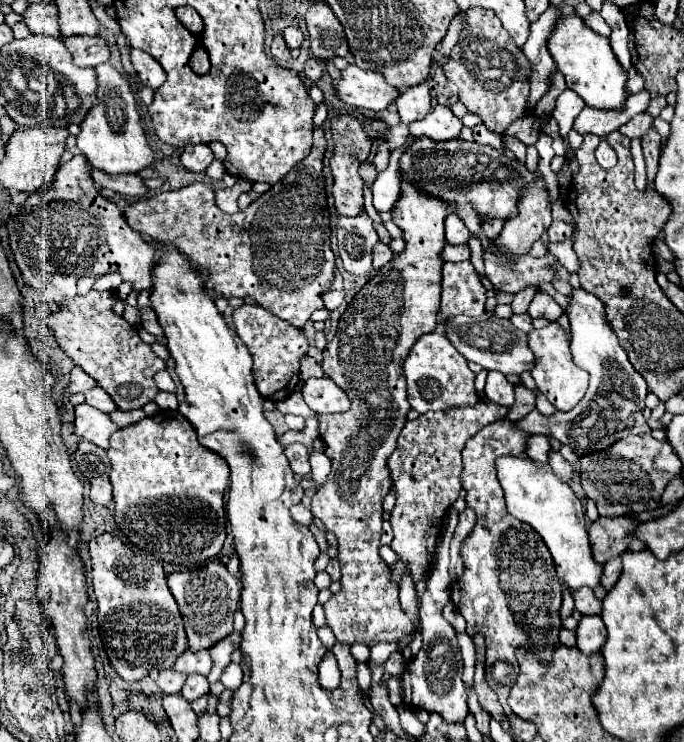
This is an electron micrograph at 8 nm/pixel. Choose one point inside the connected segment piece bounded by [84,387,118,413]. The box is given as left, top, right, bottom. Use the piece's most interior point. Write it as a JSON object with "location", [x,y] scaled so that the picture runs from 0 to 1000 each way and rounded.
{"location":[142,535]}

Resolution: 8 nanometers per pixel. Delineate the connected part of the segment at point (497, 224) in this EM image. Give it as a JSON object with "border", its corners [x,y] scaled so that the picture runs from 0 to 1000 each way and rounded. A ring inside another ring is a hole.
{"border":[[[708,292],[708,298],[705,298],[705,311],[708,311],[708,317],[711,317],[713,322],[722,322],[725,314],[734,309],[734,303],[737,303],[734,295],[716,295],[716,292]]]}

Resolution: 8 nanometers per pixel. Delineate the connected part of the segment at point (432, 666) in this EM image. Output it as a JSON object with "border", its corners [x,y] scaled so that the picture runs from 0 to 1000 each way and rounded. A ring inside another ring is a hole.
{"border":[[[664,683],[652,691],[652,713],[637,735],[635,748],[635,764],[629,770],[626,791],[617,802],[614,815],[614,837],[617,837],[617,858],[620,869],[617,875],[596,891],[594,907],[591,907],[591,950],[623,956],[626,961],[640,961],[652,974],[678,974],[684,964],[681,950],[681,931],[675,920],[675,883],[667,864],[667,850],[661,842],[646,832],[646,815],[658,810],[658,775],[655,775],[655,759],[658,759],[658,726],[664,721],[664,713],[670,708],[670,689]]]}

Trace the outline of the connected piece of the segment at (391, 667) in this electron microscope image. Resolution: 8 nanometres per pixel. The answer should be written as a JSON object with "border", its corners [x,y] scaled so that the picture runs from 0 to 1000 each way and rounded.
{"border":[[[576,879],[561,894],[563,904],[572,910],[588,910],[592,904],[592,888],[588,880]]]}

